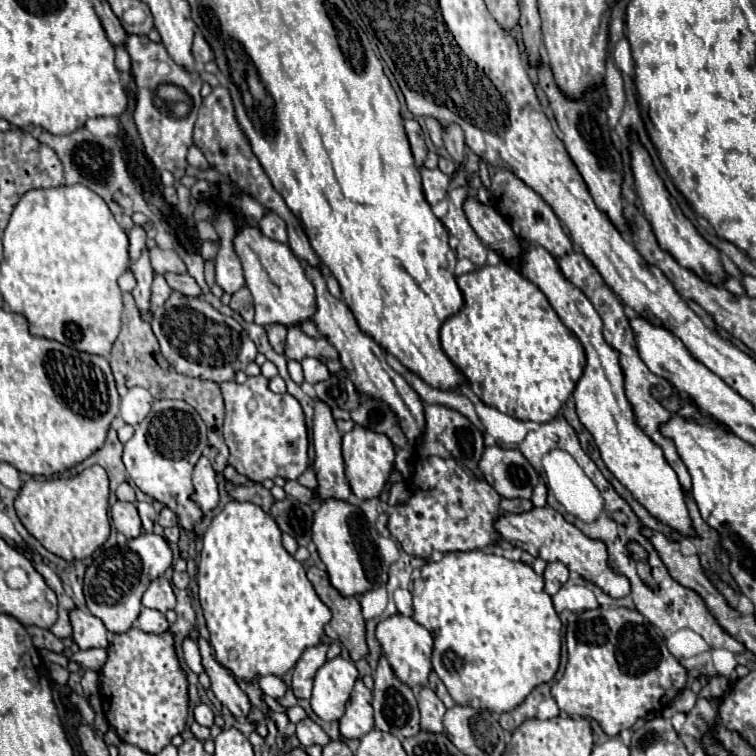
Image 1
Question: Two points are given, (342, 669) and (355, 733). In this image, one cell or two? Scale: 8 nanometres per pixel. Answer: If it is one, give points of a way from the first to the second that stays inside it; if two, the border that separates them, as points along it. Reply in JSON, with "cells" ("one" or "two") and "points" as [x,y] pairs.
{"cells":"two","points":[[339,721],[340,718],[344,715],[346,704],[349,702],[350,694],[354,689],[356,680],[360,679]]}

